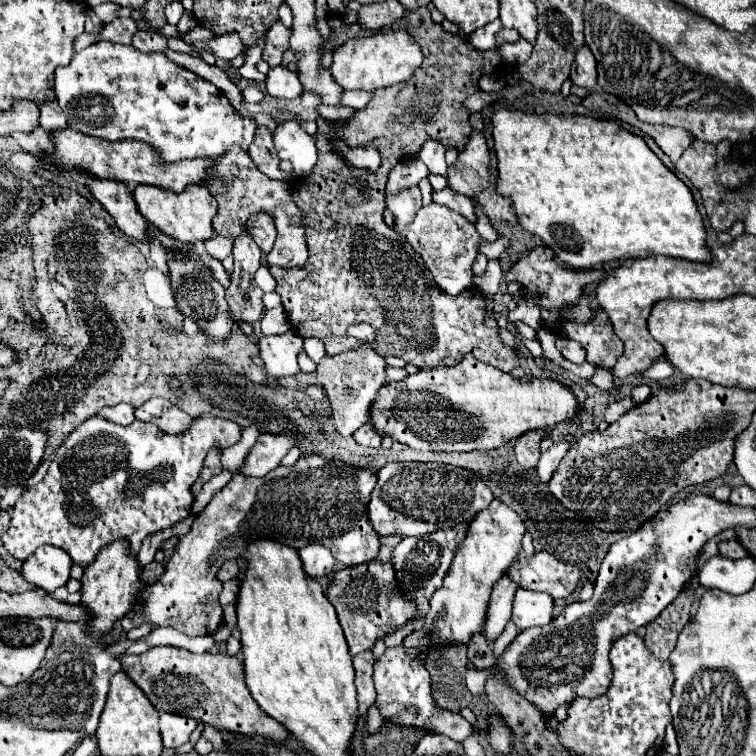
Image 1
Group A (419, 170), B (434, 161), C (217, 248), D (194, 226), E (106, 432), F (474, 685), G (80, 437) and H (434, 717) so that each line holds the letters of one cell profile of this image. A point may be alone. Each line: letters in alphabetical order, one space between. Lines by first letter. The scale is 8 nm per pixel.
A
B
C
D
E G
F
H

